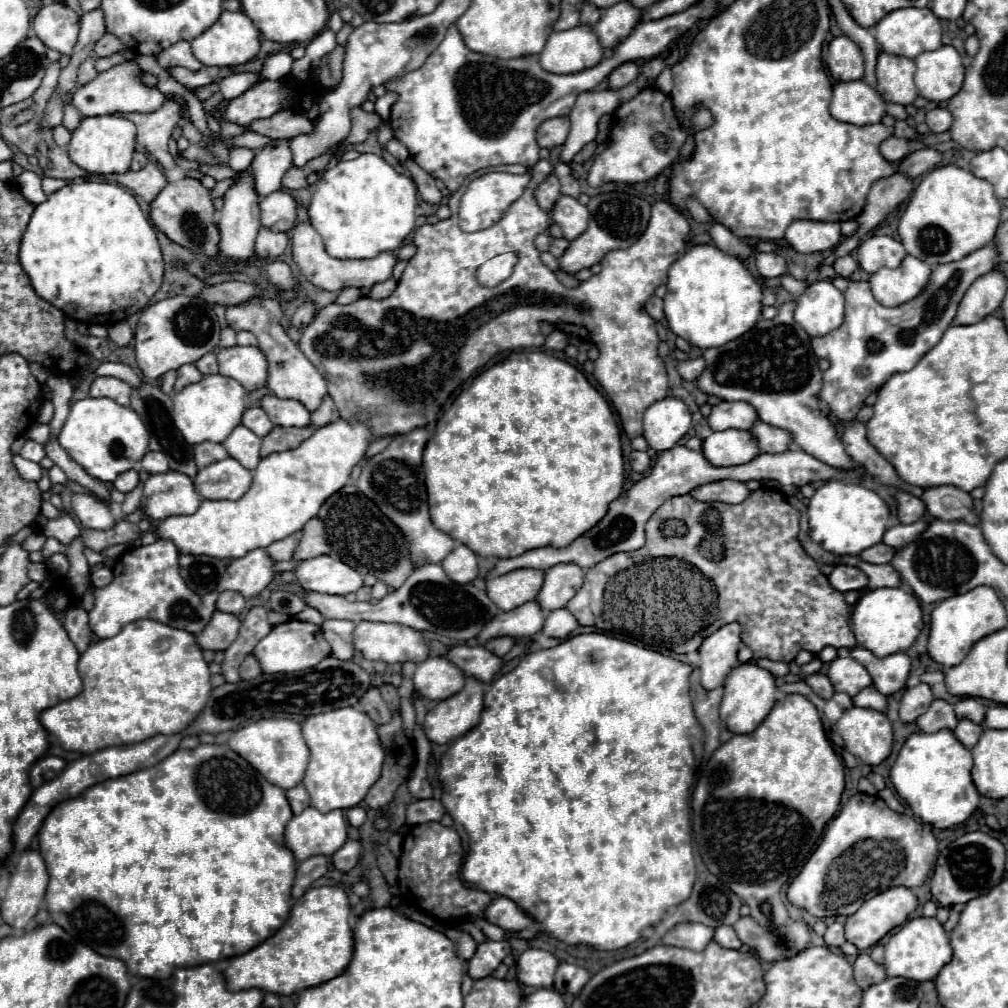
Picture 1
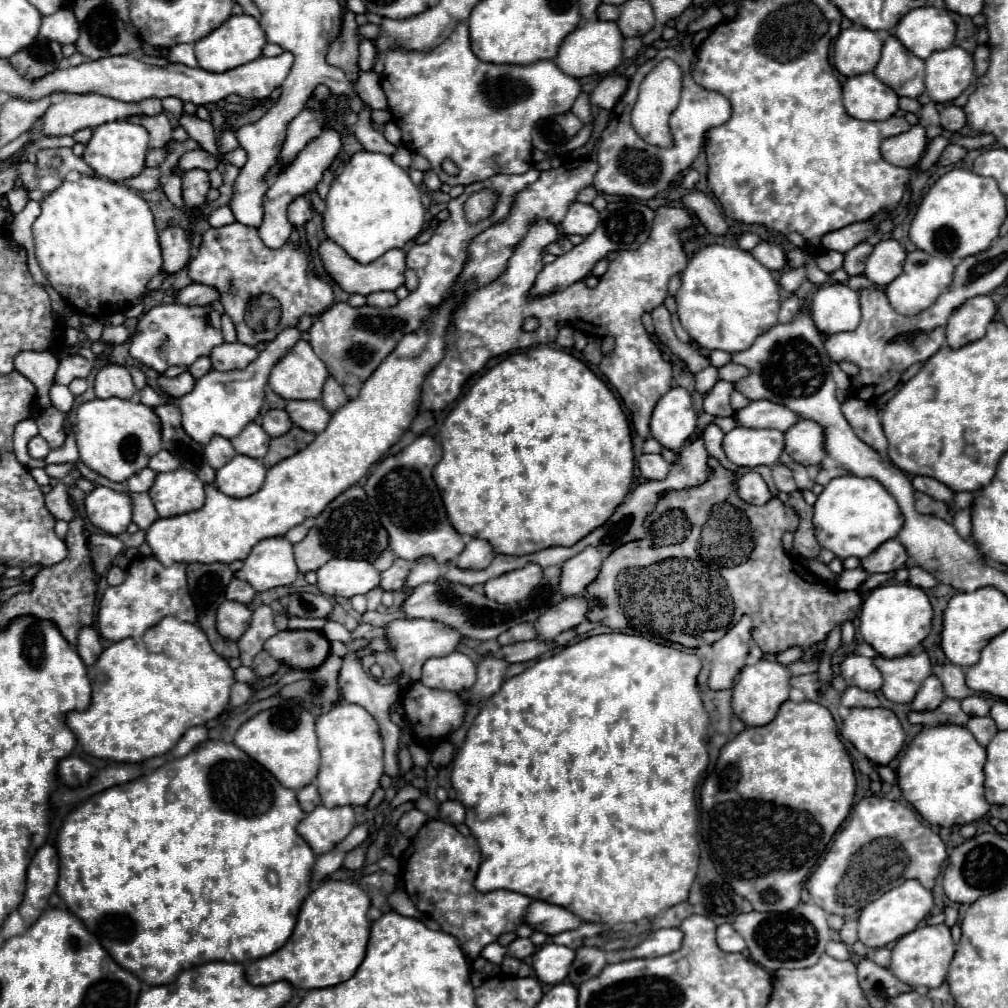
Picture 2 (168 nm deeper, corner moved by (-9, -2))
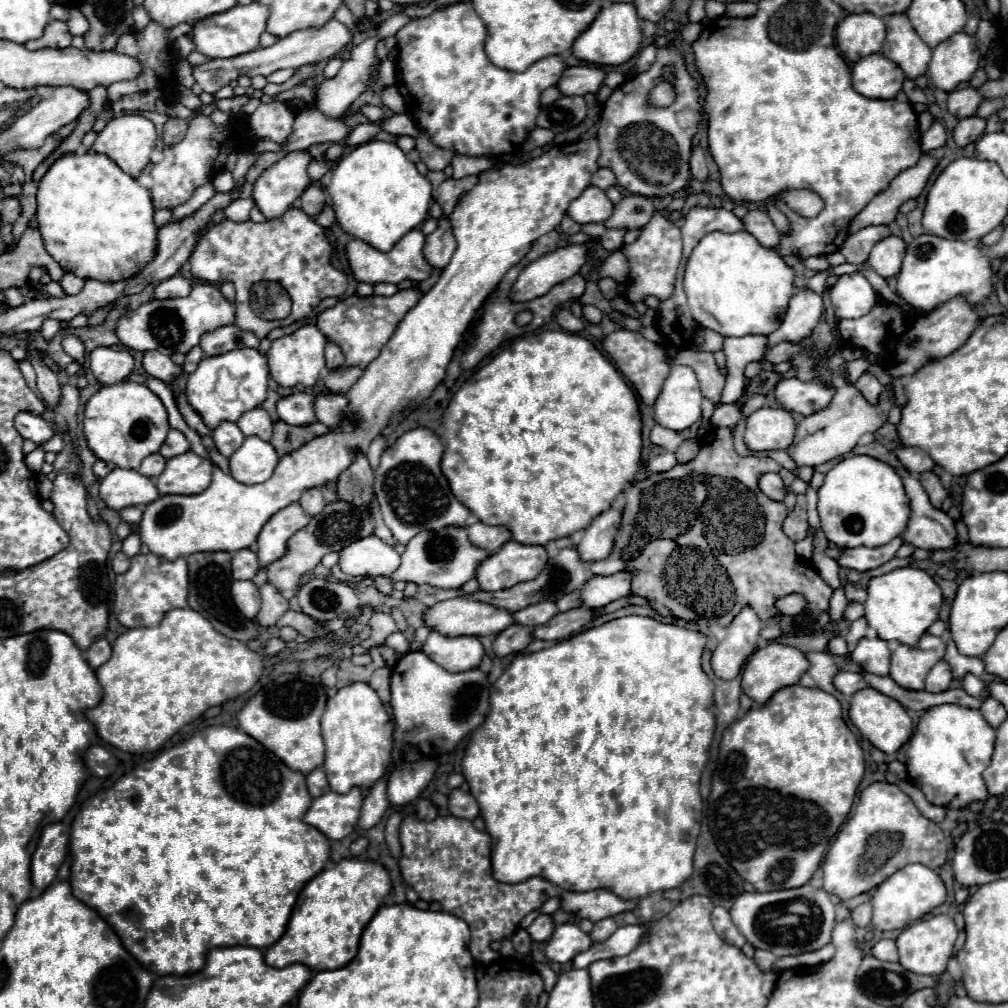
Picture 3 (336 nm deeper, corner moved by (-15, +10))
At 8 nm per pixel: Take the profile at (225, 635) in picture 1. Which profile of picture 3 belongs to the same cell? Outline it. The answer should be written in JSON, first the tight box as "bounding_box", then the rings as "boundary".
{"bounding_box":[232,580,260,618],"boundary":[[[240,580],[240,582],[234,582],[232,584],[232,600],[236,604],[236,608],[246,616],[246,618],[254,618],[260,610],[260,594],[258,594],[258,588],[254,582],[250,580]]]}

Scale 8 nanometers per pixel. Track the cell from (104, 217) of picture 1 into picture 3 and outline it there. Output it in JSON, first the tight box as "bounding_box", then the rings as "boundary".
{"bounding_box":[38,152,158,282],"boundary":[[[88,152],[82,156],[66,154],[58,158],[38,186],[38,230],[46,252],[62,266],[64,272],[82,280],[120,282],[132,278],[156,256],[158,226],[154,222],[152,194],[142,188],[132,176],[124,174],[108,156]]]}

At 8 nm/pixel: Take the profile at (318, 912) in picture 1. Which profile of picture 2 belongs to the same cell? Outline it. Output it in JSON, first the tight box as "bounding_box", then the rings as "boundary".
{"bounding_box":[246,880,370,990],"boundary":[[[342,880],[322,882],[302,902],[298,922],[296,922],[296,928],[294,928],[290,940],[278,952],[250,962],[246,968],[246,978],[254,986],[286,980],[296,988],[308,988],[308,990],[310,988],[328,988],[328,986],[346,982],[348,978],[354,976],[356,968],[360,966],[360,962],[364,960],[364,954],[366,954],[366,944],[368,944],[368,934],[370,934],[370,920],[366,916],[368,908],[370,908],[370,898],[358,884],[342,882]]]}

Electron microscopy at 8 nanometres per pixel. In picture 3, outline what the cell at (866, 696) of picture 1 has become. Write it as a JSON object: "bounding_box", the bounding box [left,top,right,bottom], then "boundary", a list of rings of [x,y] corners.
{"bounding_box":[834,672,868,696],"boundary":[[[838,672],[838,674],[834,676],[834,686],[836,686],[842,694],[852,696],[852,694],[856,694],[860,688],[868,688],[868,682],[866,682],[864,676],[858,674],[858,672]]]}

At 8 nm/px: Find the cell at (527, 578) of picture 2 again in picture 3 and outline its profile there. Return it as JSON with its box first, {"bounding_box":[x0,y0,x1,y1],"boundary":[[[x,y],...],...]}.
{"bounding_box":[476,540,548,592],"boundary":[[[510,540],[478,566],[476,578],[480,582],[480,590],[496,592],[534,580],[546,562],[548,554],[544,546],[524,546]]]}

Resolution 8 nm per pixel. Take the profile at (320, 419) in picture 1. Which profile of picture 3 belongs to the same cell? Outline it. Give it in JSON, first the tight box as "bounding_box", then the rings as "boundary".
{"bounding_box":[326,342,344,370],"boundary":[[[328,342],[326,344],[326,364],[328,364],[328,370],[338,370],[344,366],[344,354],[342,350],[334,344],[334,342]]]}

